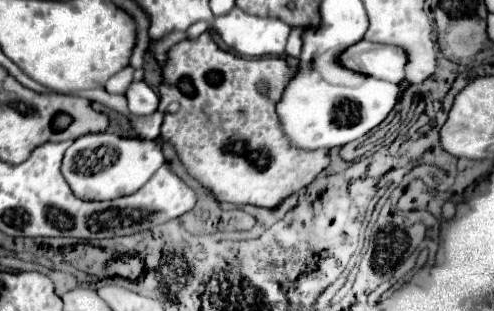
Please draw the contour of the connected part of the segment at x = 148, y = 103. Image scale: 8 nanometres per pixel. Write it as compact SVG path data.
M133 81L125 95L129 101L129 111L133 115L151 115L159 105L157 95L145 81Z

